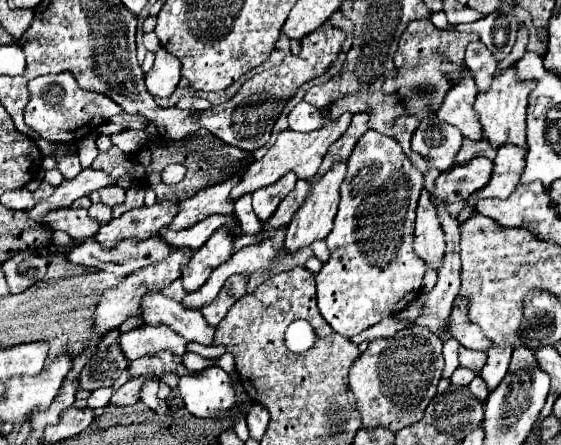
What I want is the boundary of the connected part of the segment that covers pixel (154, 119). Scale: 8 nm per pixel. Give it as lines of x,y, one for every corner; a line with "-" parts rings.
334,26
318,28
302,38
302,42
300,42
302,50
298,54
286,54
278,66
272,66
272,68
252,76
250,80
246,80
242,84
242,88
238,90
238,94
234,98
230,98
228,102
214,104
214,106
210,106
206,110
198,110
198,112
164,108
164,110
158,110
156,116
148,116
148,122
152,122
158,128
158,120
162,120
160,132
164,138
170,138
170,140
183,140
195,134
195,131
202,127
230,146
238,146
246,152
254,152
268,144
276,118
282,114
286,102
298,92
298,88
304,82
310,82
310,80
322,76
332,66
332,62
338,58
340,50
342,50
344,40
346,40
346,34
340,28
334,28

